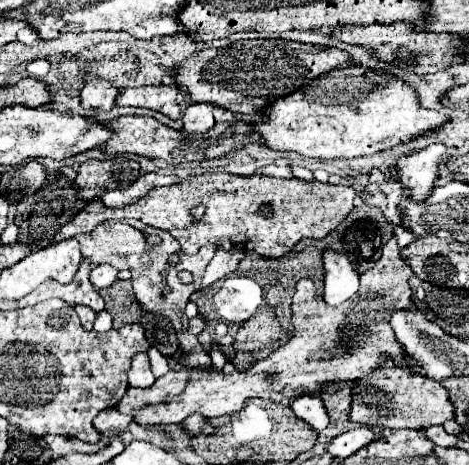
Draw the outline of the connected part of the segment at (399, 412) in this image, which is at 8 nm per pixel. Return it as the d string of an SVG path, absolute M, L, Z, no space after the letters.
M405 367L377 369L371 375L353 383L353 423L387 429L421 429L431 425L443 425L449 419L453 419L453 407L447 389L439 381L423 375L413 375Z

